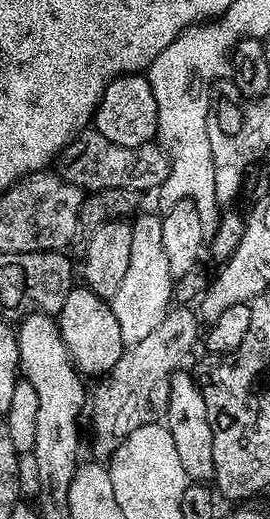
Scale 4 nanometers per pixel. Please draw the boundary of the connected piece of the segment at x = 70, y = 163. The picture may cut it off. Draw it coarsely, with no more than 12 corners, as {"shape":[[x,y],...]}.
{"shape":[[85,129],[54,163],[91,193],[166,181],[163,147],[119,147]]}

